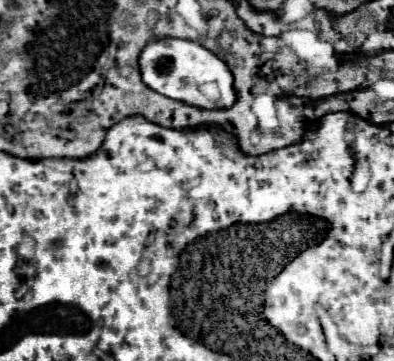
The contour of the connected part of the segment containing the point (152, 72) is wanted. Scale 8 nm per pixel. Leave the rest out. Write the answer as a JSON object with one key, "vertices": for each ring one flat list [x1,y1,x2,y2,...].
{"vertices":[[172,37,150,41,140,53,140,73,142,81,150,89,198,109,230,109,238,101,234,91,234,77,230,75,226,63,194,41]]}

